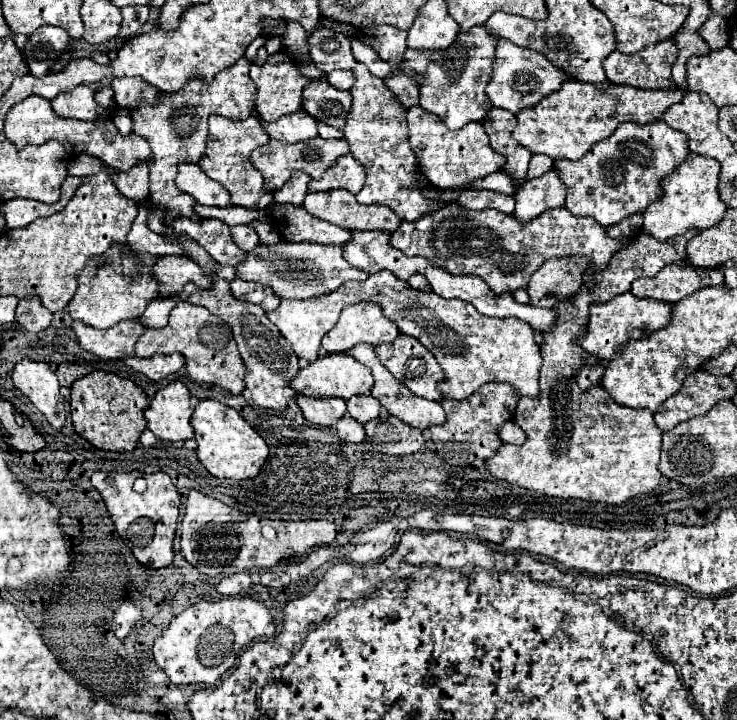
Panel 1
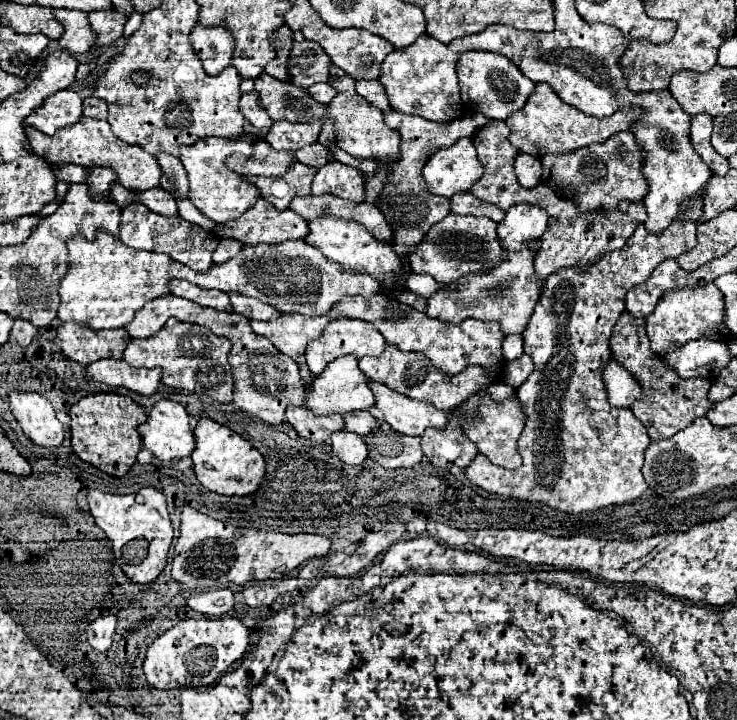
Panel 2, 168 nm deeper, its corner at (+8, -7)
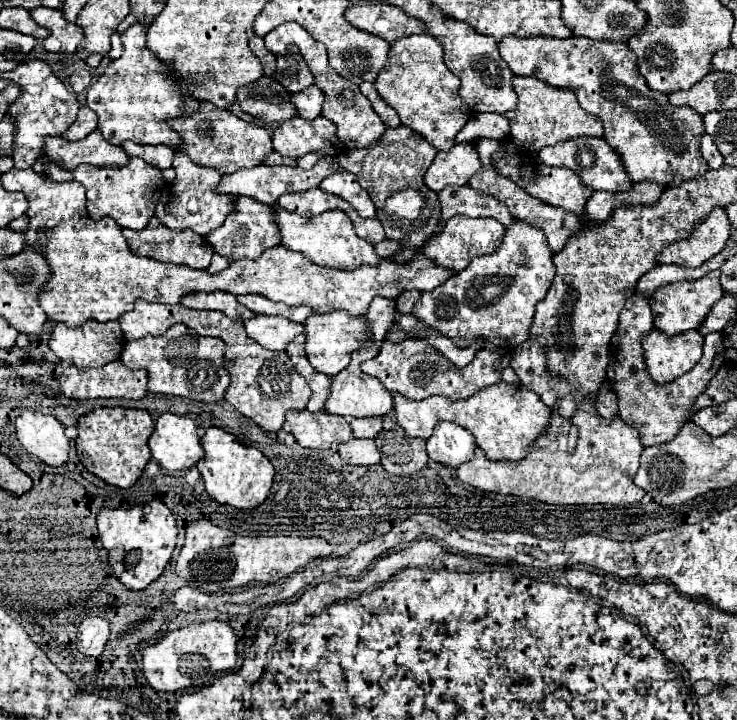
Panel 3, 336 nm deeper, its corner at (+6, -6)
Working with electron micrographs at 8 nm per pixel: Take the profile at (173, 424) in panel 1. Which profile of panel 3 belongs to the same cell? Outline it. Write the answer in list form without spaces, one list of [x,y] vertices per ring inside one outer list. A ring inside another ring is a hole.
[[[163,412],[149,438],[151,456],[165,470],[187,470],[203,458],[197,426],[191,418]]]

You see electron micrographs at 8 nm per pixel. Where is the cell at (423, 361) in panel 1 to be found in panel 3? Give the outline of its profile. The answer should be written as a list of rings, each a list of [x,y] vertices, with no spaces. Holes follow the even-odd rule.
[[[407,338],[403,342],[383,342],[379,354],[375,358],[363,362],[361,370],[369,376],[379,378],[381,384],[389,392],[399,392],[413,400],[423,400],[423,398],[441,394],[455,402],[461,398],[469,398],[475,392],[501,382],[501,372],[503,372],[503,368],[509,366],[509,358],[511,358],[509,350],[499,350],[497,346],[487,342],[485,348],[479,350],[479,354],[475,356],[473,362],[469,362],[465,368],[455,368],[433,346],[419,342],[415,338]]]

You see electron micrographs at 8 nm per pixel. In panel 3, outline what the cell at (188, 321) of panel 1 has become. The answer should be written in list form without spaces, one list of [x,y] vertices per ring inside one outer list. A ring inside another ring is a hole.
[[[175,324],[163,336],[145,336],[129,340],[121,354],[127,368],[145,368],[149,372],[147,390],[153,394],[175,394],[201,402],[219,402],[229,386],[229,374],[223,362],[221,338],[195,334],[189,326]]]

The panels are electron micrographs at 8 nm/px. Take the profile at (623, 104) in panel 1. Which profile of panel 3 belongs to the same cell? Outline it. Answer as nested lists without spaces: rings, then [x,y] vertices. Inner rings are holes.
[[[515,76],[513,88],[519,96],[519,104],[515,110],[507,112],[505,118],[511,124],[509,136],[515,146],[523,146],[525,150],[539,152],[545,146],[567,142],[579,136],[603,136],[603,124],[599,122],[599,118],[587,114],[579,106],[571,90],[561,90],[537,78],[527,78],[527,76]]]

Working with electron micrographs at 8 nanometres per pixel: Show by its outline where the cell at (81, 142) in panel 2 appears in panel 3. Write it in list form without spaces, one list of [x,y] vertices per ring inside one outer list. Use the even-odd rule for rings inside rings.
[[[93,130],[79,142],[67,142],[63,136],[51,136],[45,142],[45,150],[51,162],[63,162],[67,168],[75,168],[83,162],[95,166],[123,166],[123,162],[131,160],[121,146],[109,144],[99,130]]]

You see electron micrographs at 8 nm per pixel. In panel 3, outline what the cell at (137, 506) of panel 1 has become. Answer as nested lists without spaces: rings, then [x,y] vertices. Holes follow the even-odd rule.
[[[161,500],[133,508],[101,508],[97,512],[97,528],[103,546],[109,552],[109,562],[115,576],[129,590],[143,590],[155,578],[159,578],[171,560],[171,552],[177,542],[175,516]]]

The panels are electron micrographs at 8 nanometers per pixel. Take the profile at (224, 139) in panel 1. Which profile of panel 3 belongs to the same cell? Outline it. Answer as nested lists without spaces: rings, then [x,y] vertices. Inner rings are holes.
[[[175,152],[173,168],[177,172],[177,178],[169,186],[169,190],[161,196],[157,210],[155,210],[155,216],[171,230],[191,228],[201,236],[209,234],[213,228],[217,228],[227,218],[227,214],[231,214],[231,210],[235,208],[235,200],[239,200],[239,196],[219,194],[217,192],[217,186],[221,182],[219,170],[199,166],[199,164],[191,162],[191,158],[187,158],[187,154],[183,154],[183,152]]]

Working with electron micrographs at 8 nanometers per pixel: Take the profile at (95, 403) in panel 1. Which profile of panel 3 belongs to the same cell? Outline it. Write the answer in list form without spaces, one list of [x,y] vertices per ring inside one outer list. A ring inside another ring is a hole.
[[[97,408],[93,412],[87,412],[79,418],[77,422],[77,454],[83,466],[105,480],[107,484],[119,486],[119,488],[129,488],[133,486],[145,464],[151,458],[147,440],[153,432],[153,420],[147,410],[131,410],[131,408]]]

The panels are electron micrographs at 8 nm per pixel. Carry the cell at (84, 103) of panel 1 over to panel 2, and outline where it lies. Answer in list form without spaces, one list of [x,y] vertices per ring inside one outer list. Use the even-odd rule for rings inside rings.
[[[63,89],[47,97],[43,105],[37,107],[37,111],[33,111],[23,123],[45,135],[55,135],[55,131],[71,127],[79,119],[81,119],[81,97],[71,89]]]

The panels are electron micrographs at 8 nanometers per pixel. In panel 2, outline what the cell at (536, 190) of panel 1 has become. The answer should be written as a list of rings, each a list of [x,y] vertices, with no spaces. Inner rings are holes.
[[[525,203],[511,207],[503,223],[497,227],[497,239],[501,241],[501,247],[507,251],[505,259],[499,265],[495,265],[493,271],[487,269],[485,273],[469,273],[451,285],[443,285],[441,291],[433,293],[427,299],[425,315],[453,325],[465,319],[497,321],[505,335],[523,333],[533,313],[533,307],[541,297],[539,277],[533,269],[535,253],[527,243],[541,239],[545,227],[547,227],[547,215],[545,211],[541,211],[541,207]]]

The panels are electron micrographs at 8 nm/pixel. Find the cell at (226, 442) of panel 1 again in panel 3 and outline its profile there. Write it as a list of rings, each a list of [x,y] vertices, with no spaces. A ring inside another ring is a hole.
[[[217,426],[205,430],[201,438],[201,446],[205,450],[205,456],[197,462],[197,468],[205,482],[205,490],[213,500],[235,508],[255,508],[267,498],[275,472],[271,462],[263,456],[263,452],[259,452],[253,446],[239,444],[233,438],[233,434]]]

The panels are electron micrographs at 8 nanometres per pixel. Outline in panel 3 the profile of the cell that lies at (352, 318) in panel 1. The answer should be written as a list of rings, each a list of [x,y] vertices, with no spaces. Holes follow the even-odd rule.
[[[329,312],[329,314],[311,314],[305,320],[305,354],[311,366],[327,376],[339,374],[351,360],[351,352],[359,350],[359,346],[367,346],[371,342],[371,328],[367,318],[351,318],[343,312]]]

